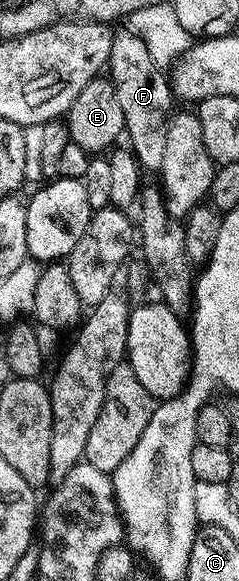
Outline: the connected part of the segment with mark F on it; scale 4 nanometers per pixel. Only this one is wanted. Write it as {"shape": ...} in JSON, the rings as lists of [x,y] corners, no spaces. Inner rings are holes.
{"shape":[[[130,29],[114,32],[107,67],[111,83],[117,89],[117,99],[121,101],[121,113],[125,113],[125,135],[131,138],[130,150],[139,158],[144,172],[157,173],[165,161],[165,140],[173,114],[173,92],[168,72],[153,61],[145,41]]]}

